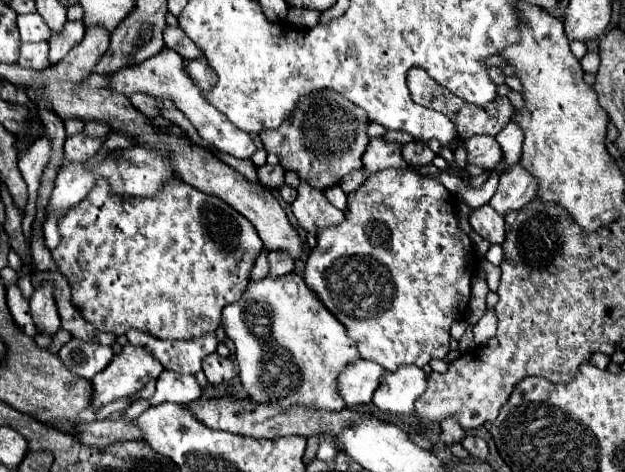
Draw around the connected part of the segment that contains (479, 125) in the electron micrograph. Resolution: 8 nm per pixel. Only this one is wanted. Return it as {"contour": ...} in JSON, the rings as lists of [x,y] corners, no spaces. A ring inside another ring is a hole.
{"contour":[[[413,68],[407,72],[407,88],[411,92],[411,98],[425,106],[425,108],[431,108],[431,110],[437,110],[441,114],[445,114],[457,128],[457,134],[461,140],[469,138],[469,136],[479,136],[479,134],[489,134],[489,136],[497,136],[505,124],[510,121],[511,116],[514,113],[514,107],[511,105],[508,98],[501,98],[501,96],[496,96],[496,98],[485,104],[485,106],[477,106],[477,104],[469,104],[461,98],[457,98],[453,92],[449,92],[445,86],[437,84],[433,78],[427,76],[425,70],[421,68]]]}

